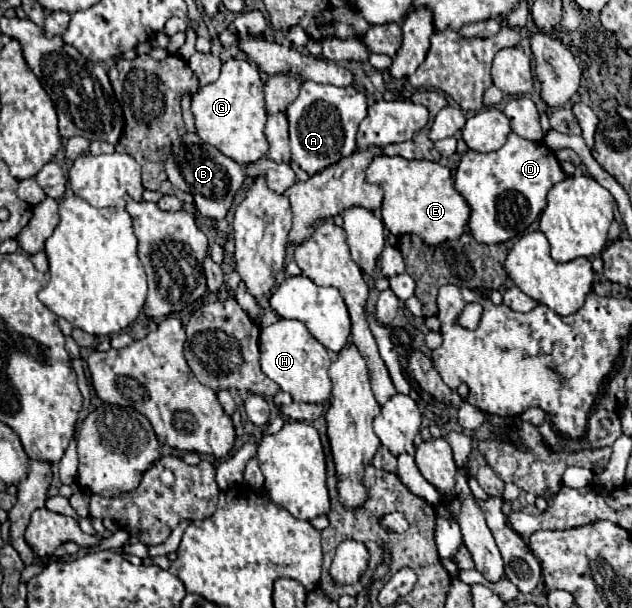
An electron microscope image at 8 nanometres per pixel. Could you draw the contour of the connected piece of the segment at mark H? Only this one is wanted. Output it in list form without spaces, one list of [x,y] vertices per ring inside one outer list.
[[[279,318],[277,322],[263,326],[259,334],[259,350],[265,376],[269,376],[283,392],[289,392],[295,402],[323,404],[331,396],[331,380],[327,376],[331,354],[299,320]]]

